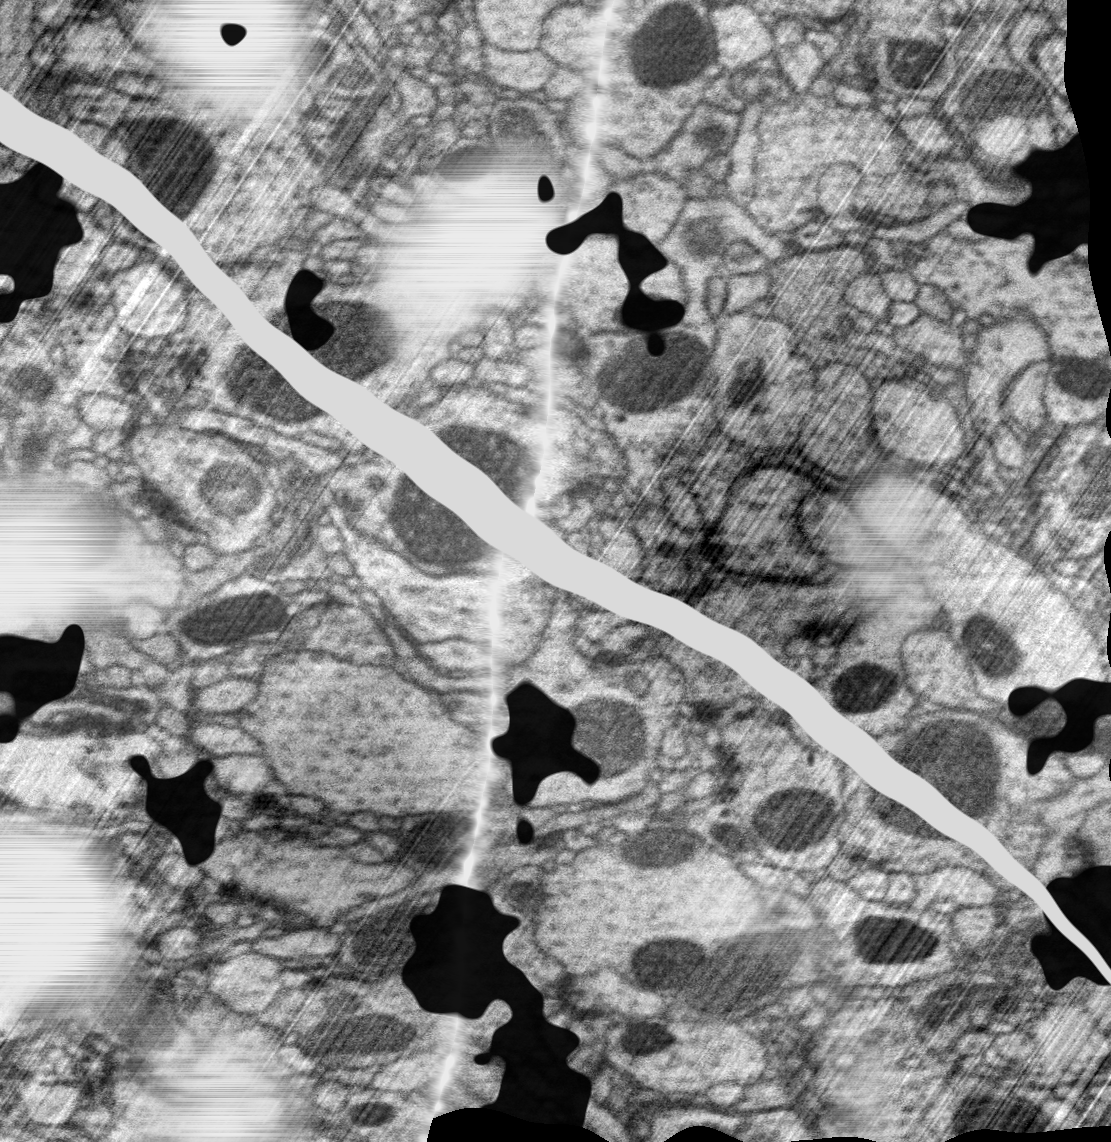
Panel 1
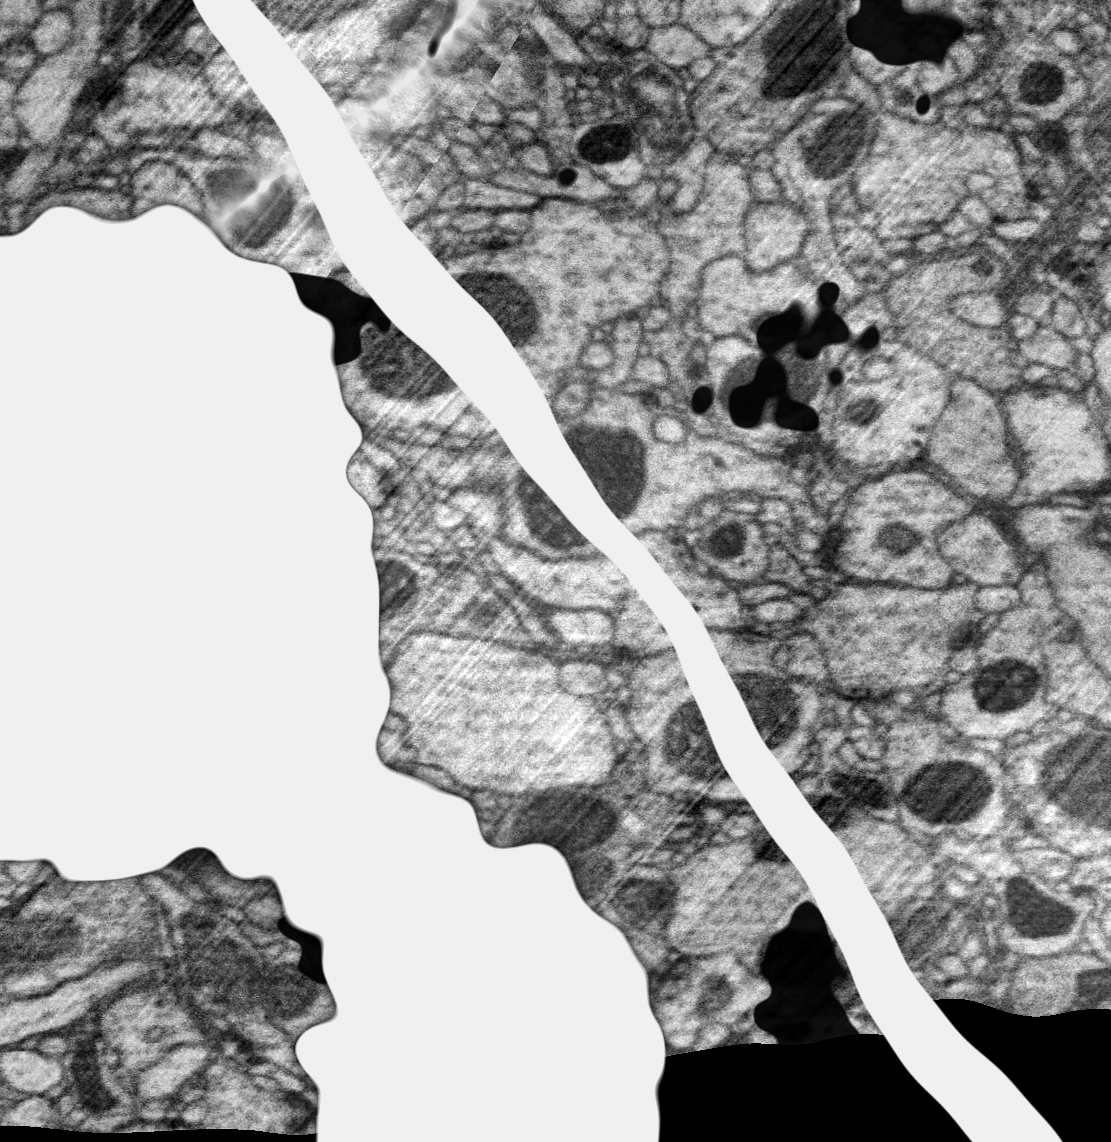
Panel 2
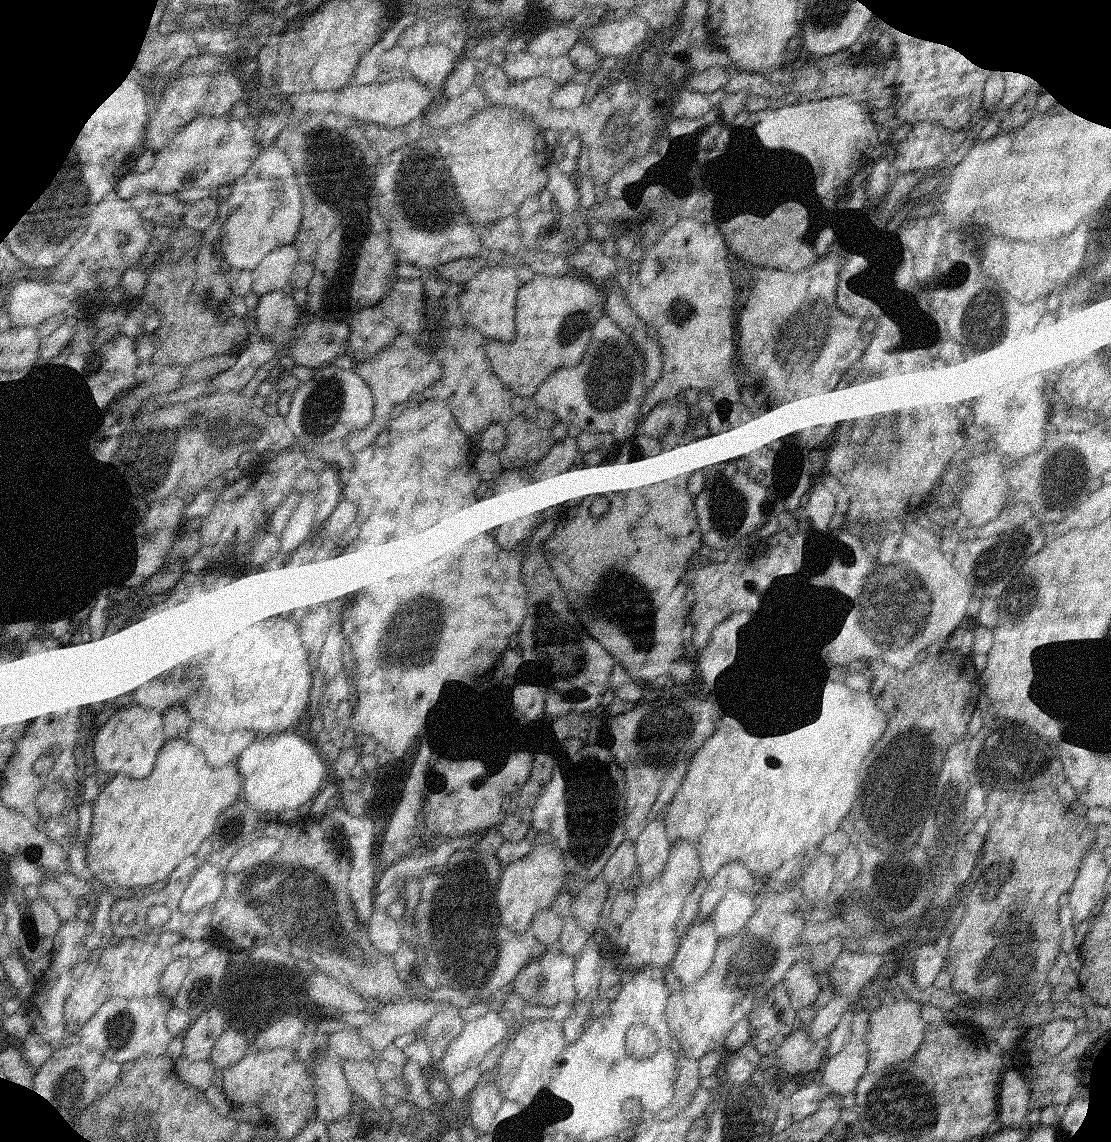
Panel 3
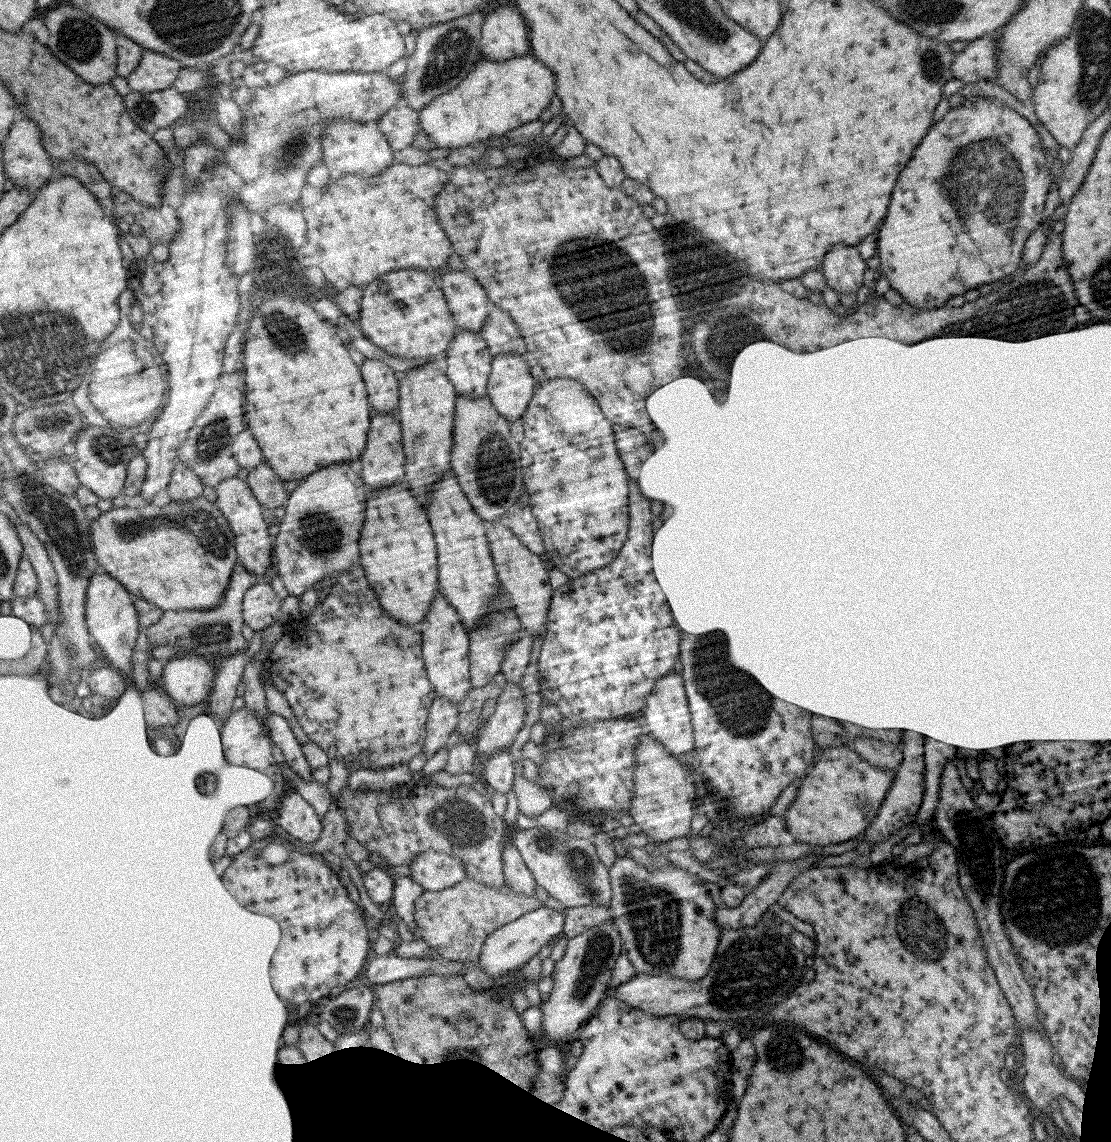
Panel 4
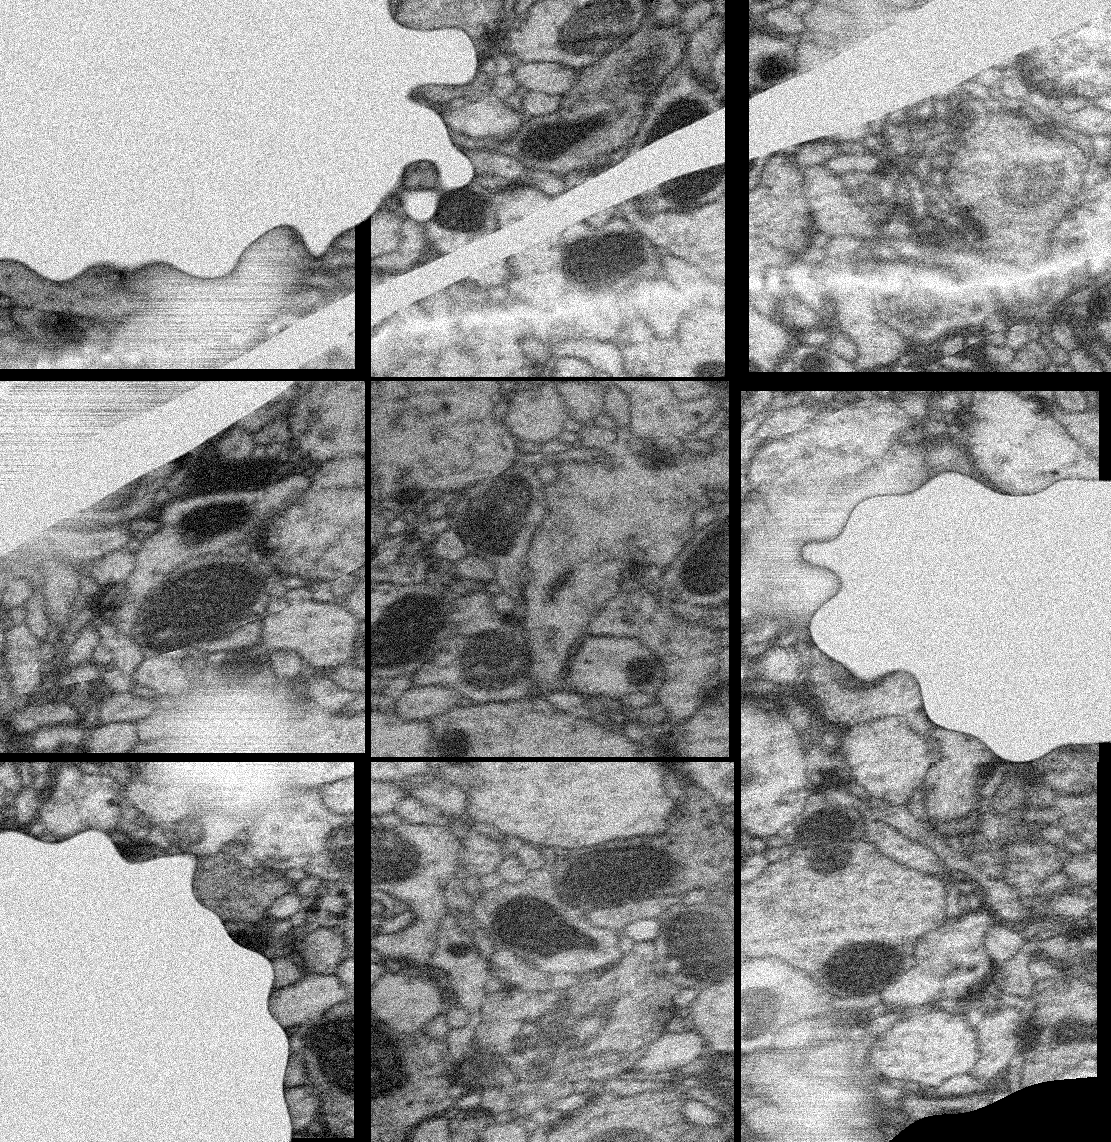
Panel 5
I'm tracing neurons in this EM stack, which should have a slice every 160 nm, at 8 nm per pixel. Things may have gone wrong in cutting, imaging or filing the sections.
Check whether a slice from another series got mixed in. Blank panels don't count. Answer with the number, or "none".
4

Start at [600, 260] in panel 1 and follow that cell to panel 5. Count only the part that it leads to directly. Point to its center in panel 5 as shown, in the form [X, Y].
[713, 353]

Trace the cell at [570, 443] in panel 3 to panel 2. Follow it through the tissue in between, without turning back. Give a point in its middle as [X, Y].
[651, 370]

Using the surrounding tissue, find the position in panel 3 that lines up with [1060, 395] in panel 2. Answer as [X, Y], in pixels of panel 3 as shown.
[762, 128]

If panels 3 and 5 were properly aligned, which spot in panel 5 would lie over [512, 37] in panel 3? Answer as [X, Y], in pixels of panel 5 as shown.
[908, 167]

